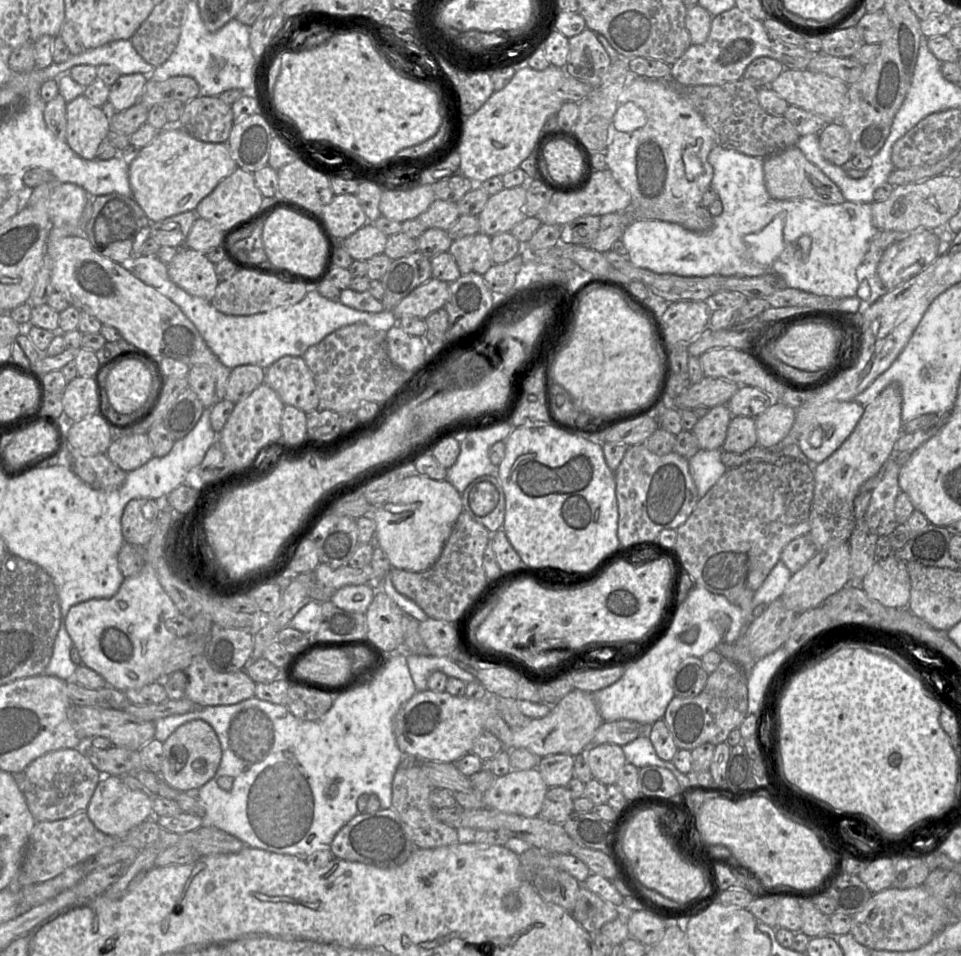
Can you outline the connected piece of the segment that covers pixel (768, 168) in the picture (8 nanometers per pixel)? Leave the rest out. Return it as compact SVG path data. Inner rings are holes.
M796 145L764 159L764 180L768 193L777 200L812 199L824 204L845 201L839 187L808 161Z

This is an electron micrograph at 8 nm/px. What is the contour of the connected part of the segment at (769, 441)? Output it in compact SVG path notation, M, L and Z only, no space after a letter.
M774 401L756 420L757 445L776 447L790 432L796 417L796 408Z

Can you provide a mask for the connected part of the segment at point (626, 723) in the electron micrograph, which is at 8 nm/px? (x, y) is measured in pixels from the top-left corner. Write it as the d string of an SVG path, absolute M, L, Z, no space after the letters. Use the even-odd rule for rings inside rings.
M630 720L603 721L595 733L593 745L616 744L624 746L642 734L646 734L649 727Z

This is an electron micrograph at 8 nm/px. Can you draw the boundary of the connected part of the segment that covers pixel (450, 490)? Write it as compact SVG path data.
M411 475L398 484L385 503L373 508L374 543L386 553L392 568L424 572L439 559L462 512L461 494L448 481Z

